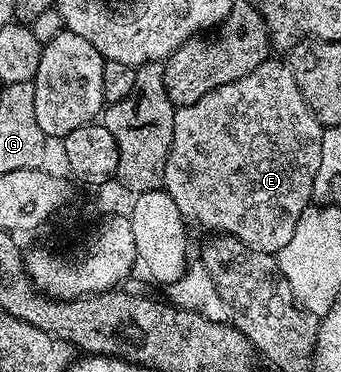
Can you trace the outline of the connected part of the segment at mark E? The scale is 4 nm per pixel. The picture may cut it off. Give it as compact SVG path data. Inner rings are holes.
M270 60L259 64L255 72L243 76L243 80L235 80L231 84L223 84L223 88L215 88L215 92L207 92L203 100L195 100L195 104L176 107L175 128L171 140L171 152L167 156L167 168L165 169L164 191L168 193L175 204L178 205L186 223L197 226L206 226L209 232L220 232L237 238L243 244L247 244L256 250L262 250L271 255L276 255L295 236L295 224L299 224L299 216L314 201L313 185L317 182L317 174L322 173L321 157L323 156L323 127L311 112L307 100L303 100L303 92L299 92L299 84L295 84L295 76L291 68L284 61Z

